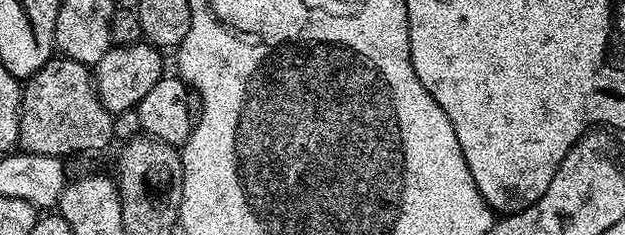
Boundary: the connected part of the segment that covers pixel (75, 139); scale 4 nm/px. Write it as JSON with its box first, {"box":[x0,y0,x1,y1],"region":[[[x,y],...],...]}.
{"box":[17,56,115,158],"region":[[[55,56],[22,87],[22,109],[17,145],[28,154],[62,158],[85,150],[102,150],[115,141],[114,115],[104,108],[94,90],[91,67]]]}

